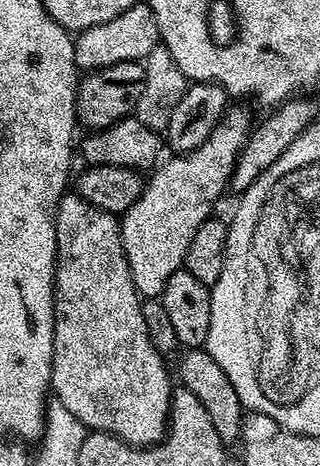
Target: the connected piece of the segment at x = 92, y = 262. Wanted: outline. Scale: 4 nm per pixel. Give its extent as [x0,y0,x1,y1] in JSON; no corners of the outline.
[50,192,173,447]

